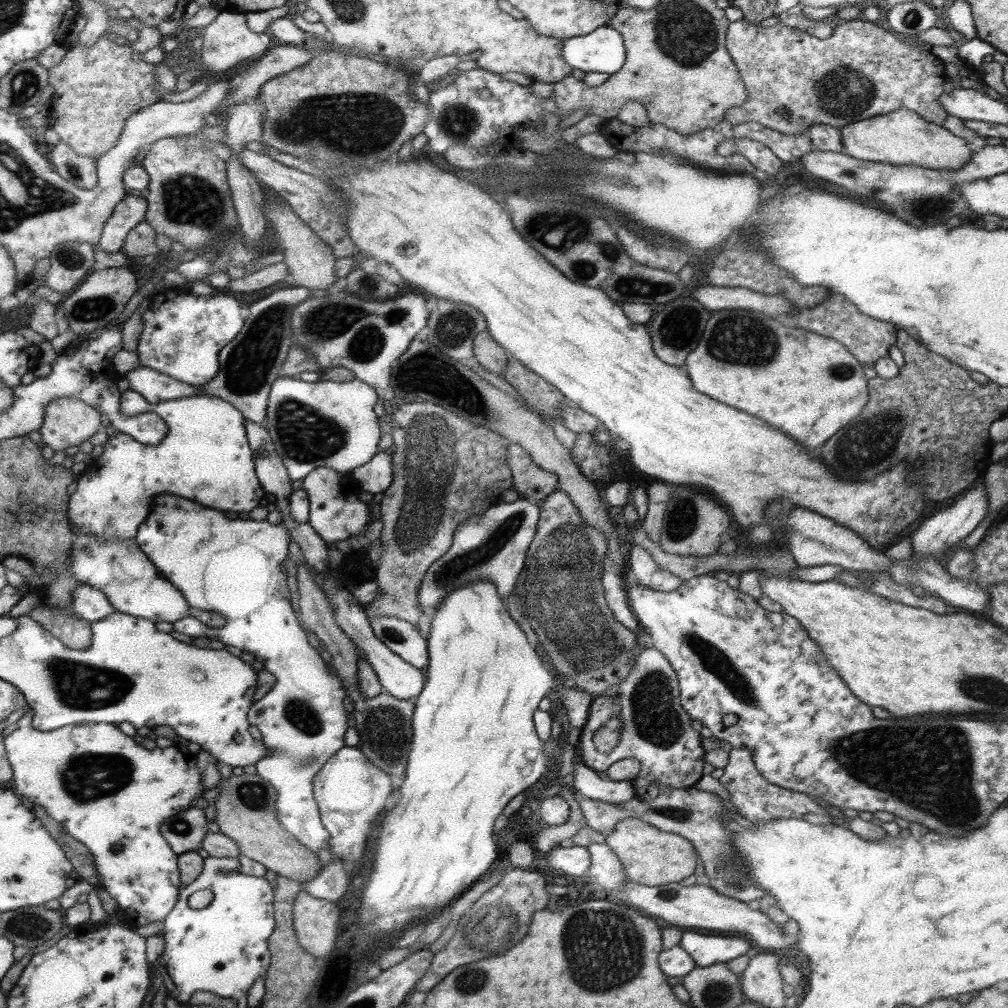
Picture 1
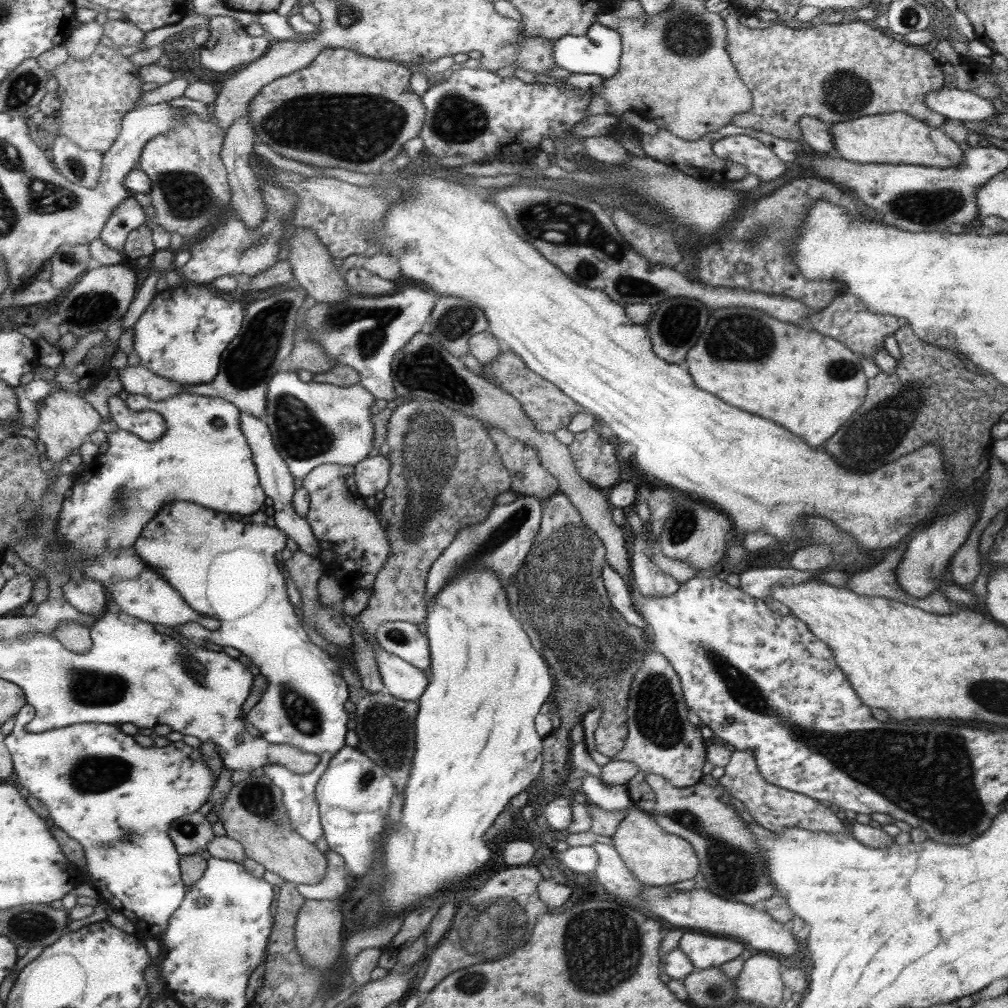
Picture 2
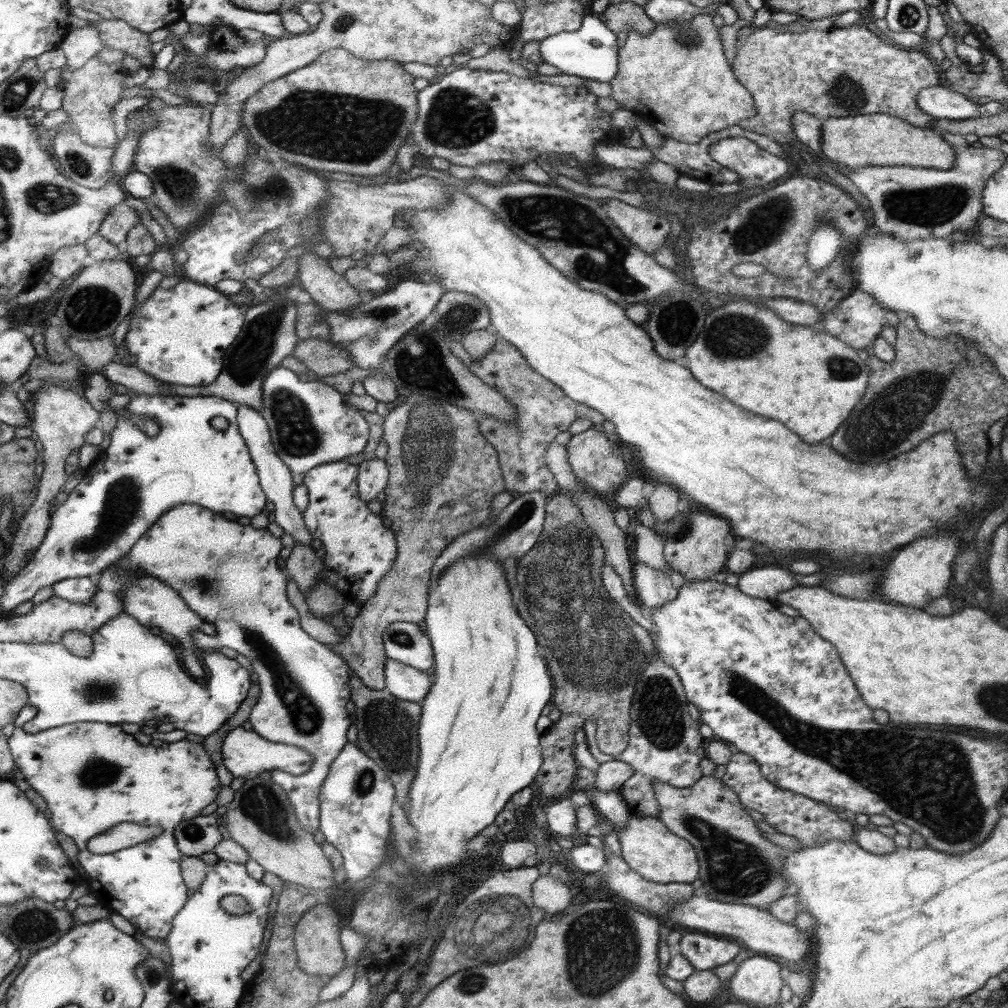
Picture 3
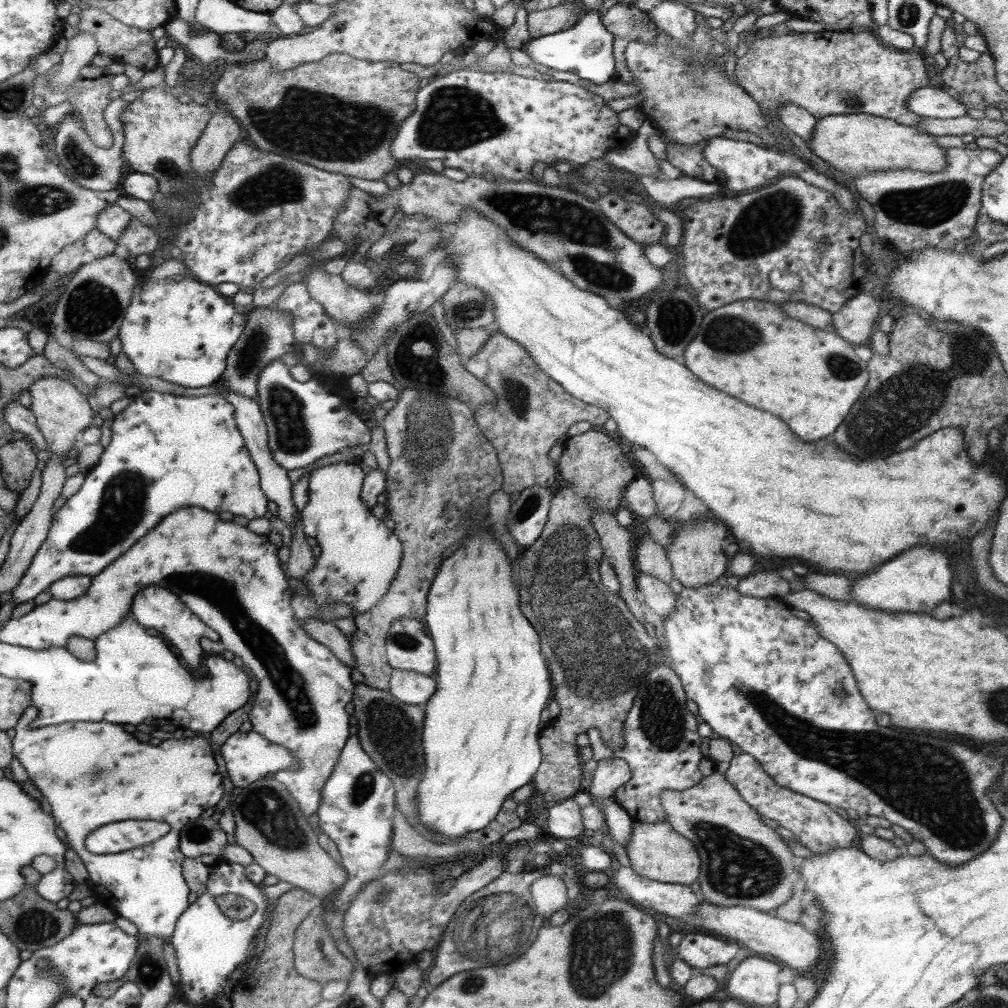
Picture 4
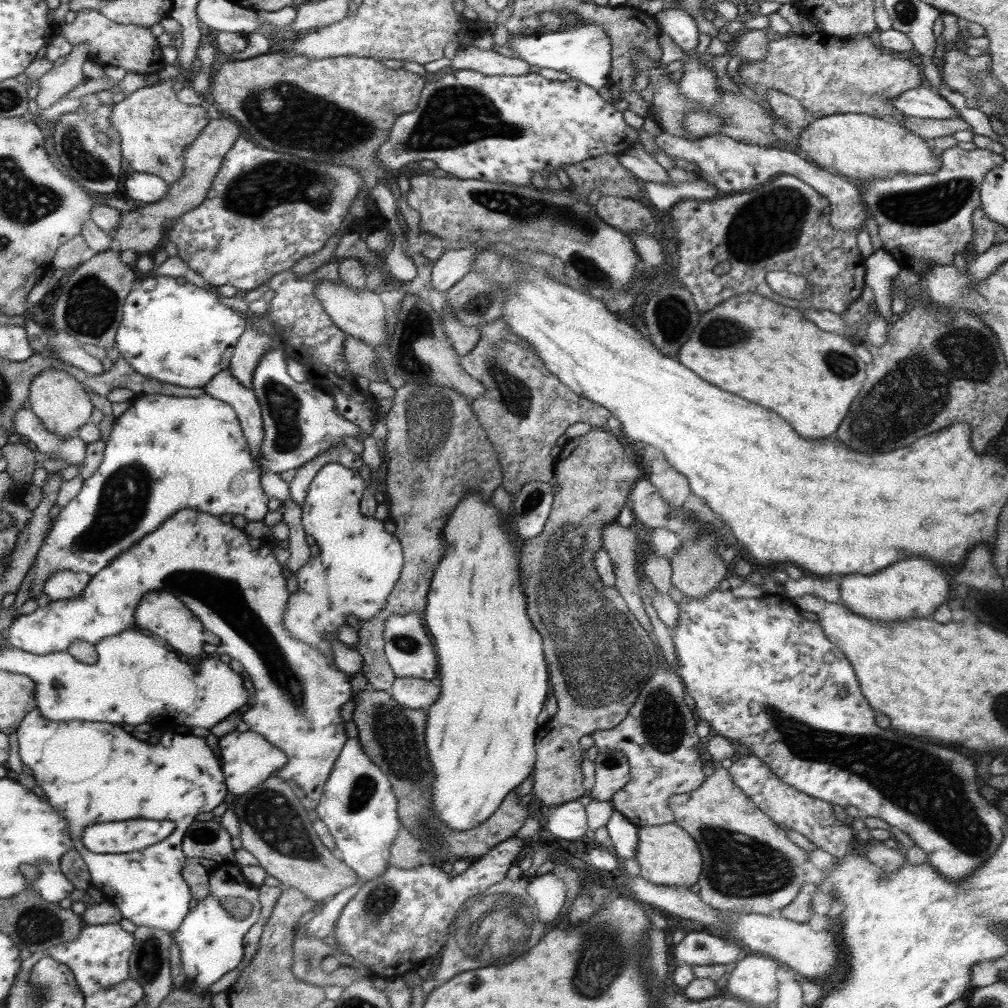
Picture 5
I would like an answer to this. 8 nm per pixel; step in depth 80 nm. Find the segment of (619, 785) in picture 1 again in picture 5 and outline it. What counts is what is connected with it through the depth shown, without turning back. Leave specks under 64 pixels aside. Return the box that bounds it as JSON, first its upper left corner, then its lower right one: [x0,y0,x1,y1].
[606,810,638,861]

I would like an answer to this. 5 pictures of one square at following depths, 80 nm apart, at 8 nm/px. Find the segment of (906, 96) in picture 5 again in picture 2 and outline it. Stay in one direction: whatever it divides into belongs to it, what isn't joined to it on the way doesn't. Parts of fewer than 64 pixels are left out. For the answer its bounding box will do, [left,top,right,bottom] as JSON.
[925,86,1002,122]

